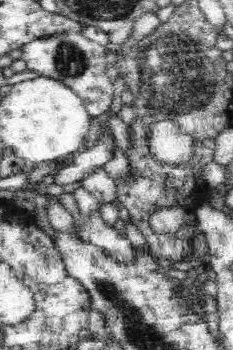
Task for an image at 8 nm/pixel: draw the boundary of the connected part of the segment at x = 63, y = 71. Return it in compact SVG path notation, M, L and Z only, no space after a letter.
M69 32L37 39L36 42L24 45L21 51L26 69L69 87L79 96L92 118L109 111L115 87L105 74L105 69L108 68L105 65L105 47L85 38L83 34Z

